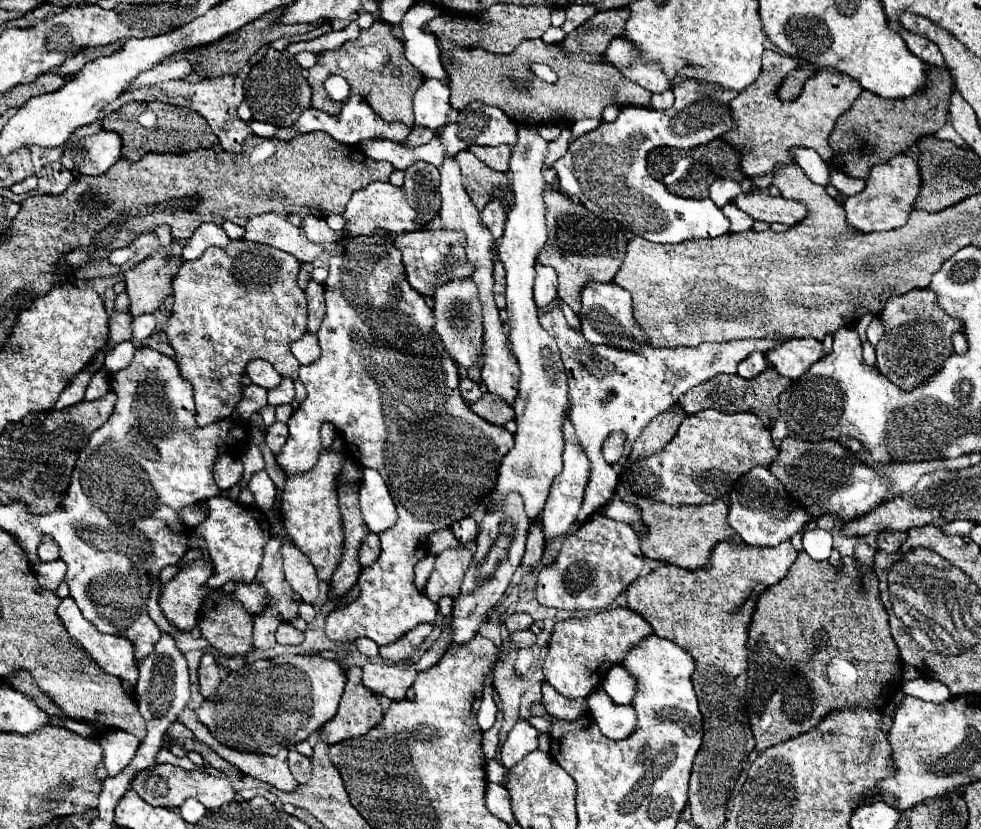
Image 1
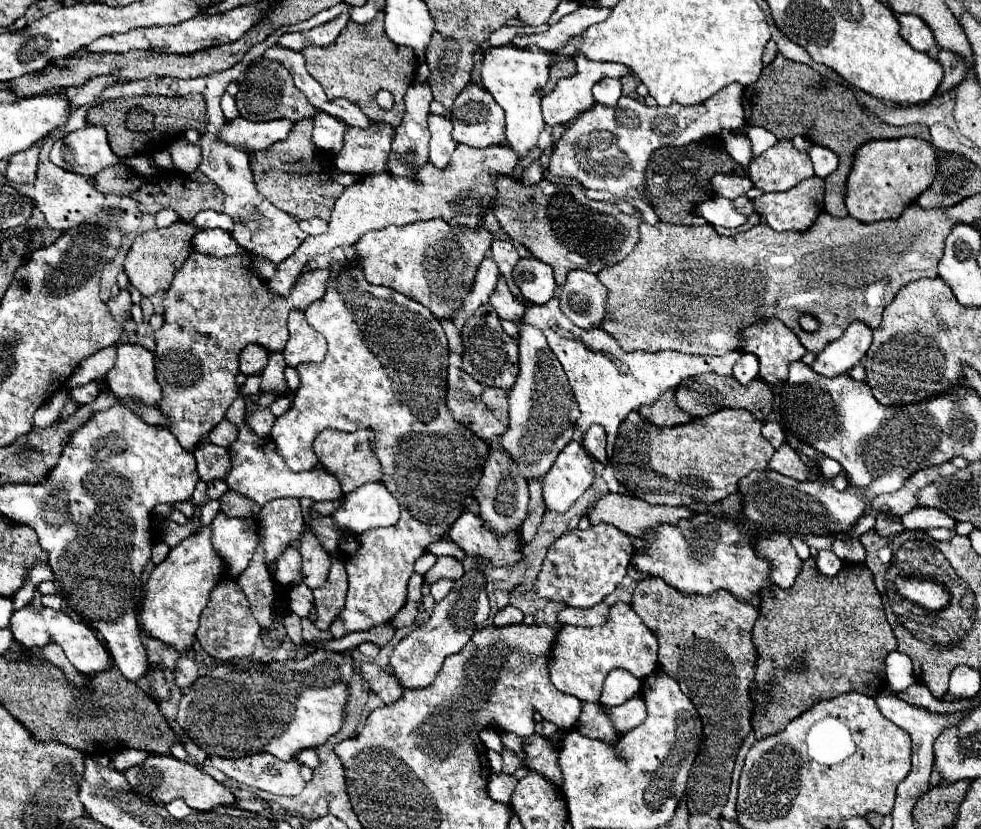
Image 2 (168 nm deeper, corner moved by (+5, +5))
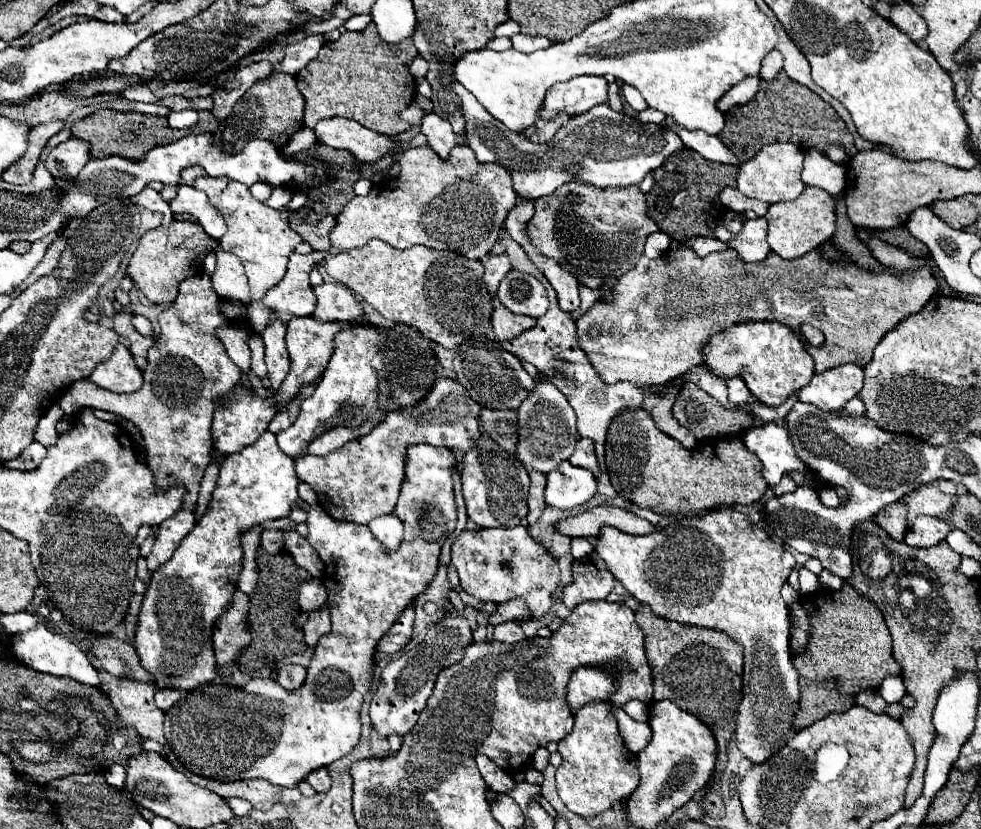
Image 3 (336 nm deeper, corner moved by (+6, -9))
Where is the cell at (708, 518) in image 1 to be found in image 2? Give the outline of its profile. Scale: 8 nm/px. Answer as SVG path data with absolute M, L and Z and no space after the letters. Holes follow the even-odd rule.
M609 493L593 503L587 517L591 525L609 523L627 535L641 537L645 531L655 529L661 523L675 525L679 519L691 517L691 509L649 505L633 495Z

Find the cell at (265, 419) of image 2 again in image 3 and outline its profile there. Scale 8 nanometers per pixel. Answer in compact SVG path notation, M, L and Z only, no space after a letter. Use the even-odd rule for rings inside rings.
M236 385L236 387L228 393L226 403L222 403L222 405L216 407L214 425L212 425L214 449L220 451L220 453L224 453L224 455L230 455L230 453L236 453L236 451L244 449L246 445L252 445L252 443L268 429L268 423L270 423L272 417L276 415L272 403L274 403L274 397L260 399L258 395L250 395L244 387Z

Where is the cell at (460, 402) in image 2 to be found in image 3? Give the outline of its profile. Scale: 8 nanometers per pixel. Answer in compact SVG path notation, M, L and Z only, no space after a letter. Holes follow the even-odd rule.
M436 379L432 391L422 403L418 403L418 407L390 411L386 421L376 425L368 435L348 441L324 457L304 455L296 459L296 473L304 483L312 485L312 489L318 493L318 503L330 517L366 525L376 515L394 511L400 483L404 479L408 445L430 443L466 453L476 447L480 435L480 405L470 399L468 391L458 381Z

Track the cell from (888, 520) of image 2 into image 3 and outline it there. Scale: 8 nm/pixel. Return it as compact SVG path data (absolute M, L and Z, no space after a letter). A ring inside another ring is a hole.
M904 503L888 505L880 515L876 515L876 523L894 539L902 541L906 533L906 519L904 519Z

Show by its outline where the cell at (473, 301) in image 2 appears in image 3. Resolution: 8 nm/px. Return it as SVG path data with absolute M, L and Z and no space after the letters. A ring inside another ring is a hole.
M490 255L484 261L484 283L492 297L498 293L498 285L508 271L510 271L510 261L506 255Z

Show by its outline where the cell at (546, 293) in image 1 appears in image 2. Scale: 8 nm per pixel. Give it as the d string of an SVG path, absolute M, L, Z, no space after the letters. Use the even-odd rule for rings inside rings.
M531 257L531 259L519 259L513 273L517 273L517 287L521 295L535 305L547 303L555 295L555 279L553 279L553 269Z

